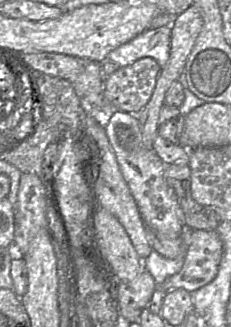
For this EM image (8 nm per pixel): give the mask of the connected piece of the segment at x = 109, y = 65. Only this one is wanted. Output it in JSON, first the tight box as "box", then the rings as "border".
{"box":[100,25,170,78],"border":[[[170,25],[145,30],[114,49],[100,62],[103,75],[107,78],[119,68],[144,57],[153,58],[161,68],[164,67],[170,55],[170,35]]]}

